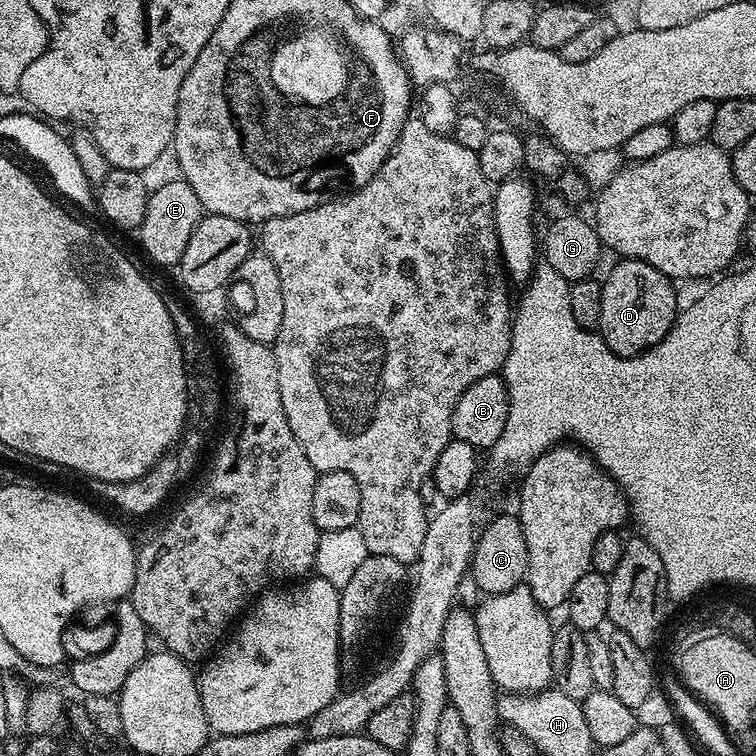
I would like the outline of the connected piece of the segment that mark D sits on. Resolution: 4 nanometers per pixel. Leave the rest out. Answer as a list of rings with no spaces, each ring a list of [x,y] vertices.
[[[620,258],[601,283],[600,337],[619,356],[636,356],[653,348],[672,328],[677,318],[677,285],[663,276],[654,266],[641,260]]]

